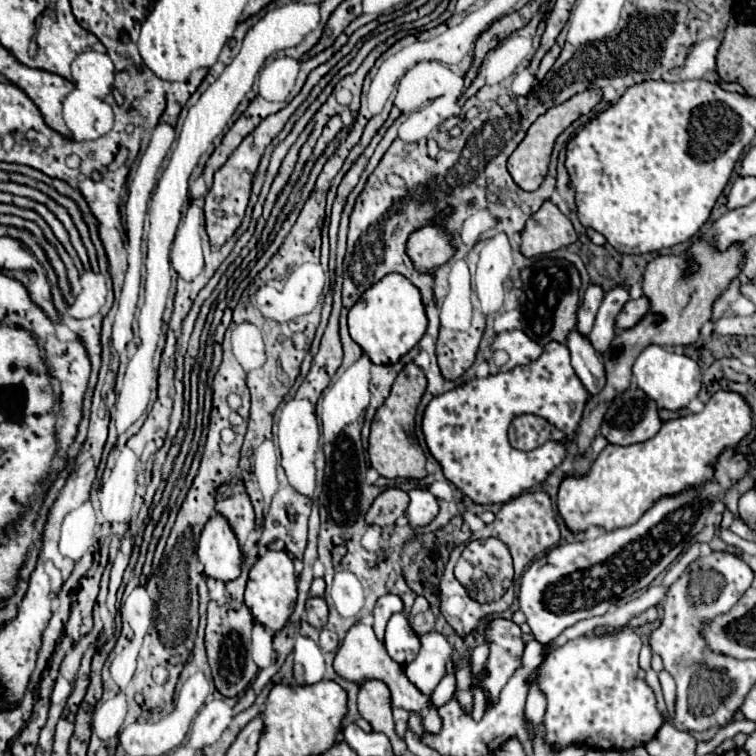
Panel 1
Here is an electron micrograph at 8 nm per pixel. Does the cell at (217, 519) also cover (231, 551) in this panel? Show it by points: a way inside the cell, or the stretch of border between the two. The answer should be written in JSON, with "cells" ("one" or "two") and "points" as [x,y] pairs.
{"cells":"one","points":[[226,549]]}

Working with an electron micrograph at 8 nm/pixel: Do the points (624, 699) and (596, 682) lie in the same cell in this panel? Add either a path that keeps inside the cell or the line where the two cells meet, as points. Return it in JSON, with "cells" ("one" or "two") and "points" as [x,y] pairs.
{"cells":"one","points":[[610,692]]}

